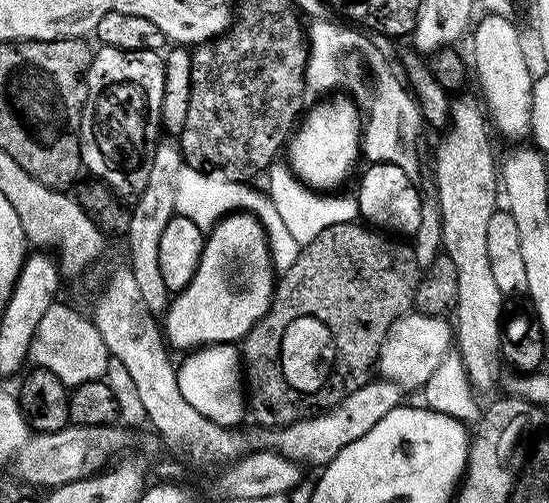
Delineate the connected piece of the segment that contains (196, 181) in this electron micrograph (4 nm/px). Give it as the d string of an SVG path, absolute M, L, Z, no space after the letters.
M185 168L178 175L178 191L176 192L176 213L179 216L190 219L190 223L198 223L198 227L202 230L211 230L212 226L222 217L228 216L233 211L243 211L252 213L260 222L268 236L268 249L272 252L272 267L277 274L290 271L290 267L294 267L294 259L298 259L302 245L294 236L290 235L289 228L285 226L285 222L278 215L278 210L271 202L269 194L256 189L251 189L251 184L242 181L226 181L216 175L209 175L203 169Z

